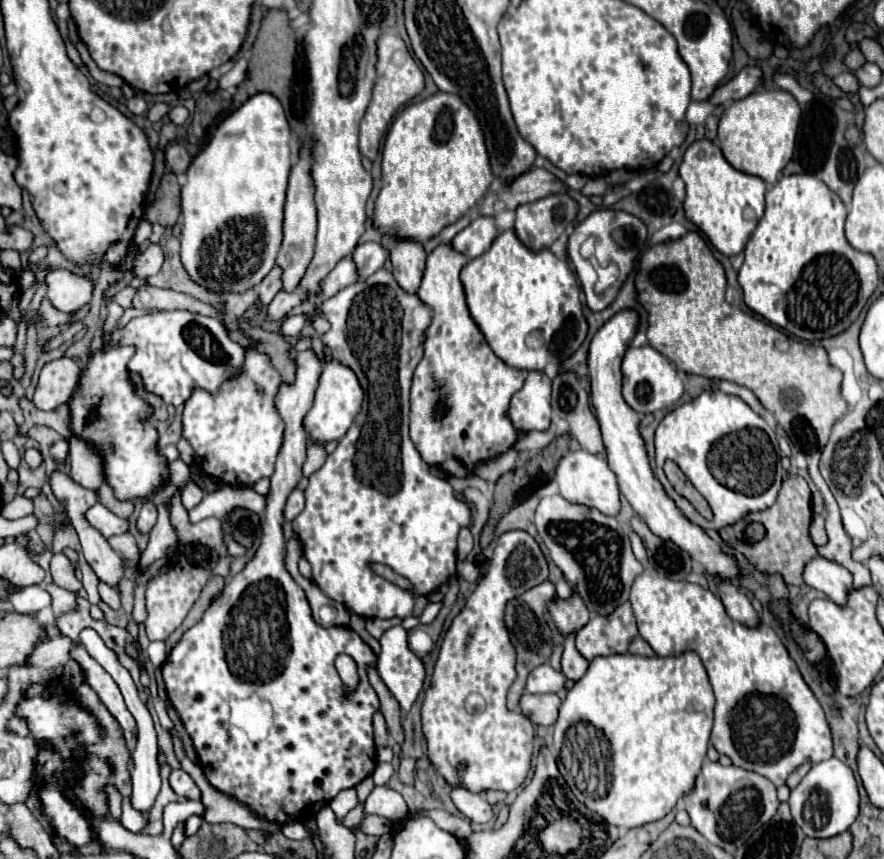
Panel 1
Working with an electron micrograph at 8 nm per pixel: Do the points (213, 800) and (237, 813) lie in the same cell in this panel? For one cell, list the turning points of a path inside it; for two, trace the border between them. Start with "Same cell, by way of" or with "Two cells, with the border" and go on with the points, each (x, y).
Same cell, by way of (226, 809)

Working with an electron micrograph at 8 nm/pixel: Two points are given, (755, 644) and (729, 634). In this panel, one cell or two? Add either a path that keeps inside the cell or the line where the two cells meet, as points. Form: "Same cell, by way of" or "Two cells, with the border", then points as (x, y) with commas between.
Same cell, by way of (744, 649)

